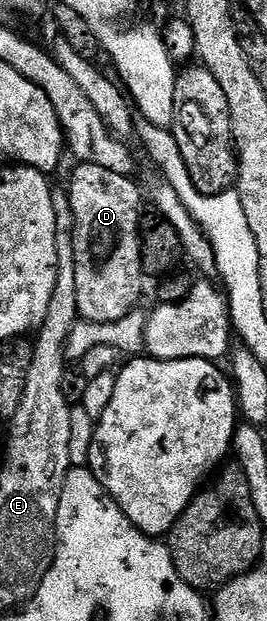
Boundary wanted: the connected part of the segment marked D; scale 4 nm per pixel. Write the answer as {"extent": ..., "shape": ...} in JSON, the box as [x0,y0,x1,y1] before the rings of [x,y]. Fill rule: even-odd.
{"extent":[67,163,147,324],"shape":[[[78,163],[76,167],[77,169],[74,170],[73,177],[70,178],[69,184],[67,183],[67,191],[69,201],[71,202],[71,210],[75,214],[73,237],[75,238],[75,298],[79,298],[77,315],[80,319],[99,322],[100,324],[119,322],[119,318],[123,318],[127,313],[134,311],[140,305],[137,303],[141,300],[141,283],[147,280],[145,267],[141,265],[141,217],[143,215],[141,196],[143,200],[143,192],[137,189],[136,179],[133,176],[115,174],[115,170],[107,170],[104,166],[95,166],[94,164]]]}

